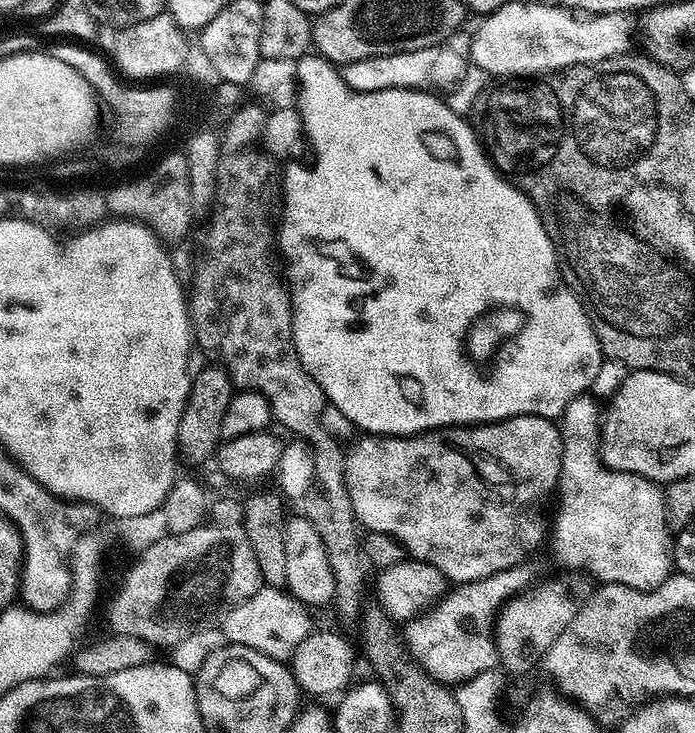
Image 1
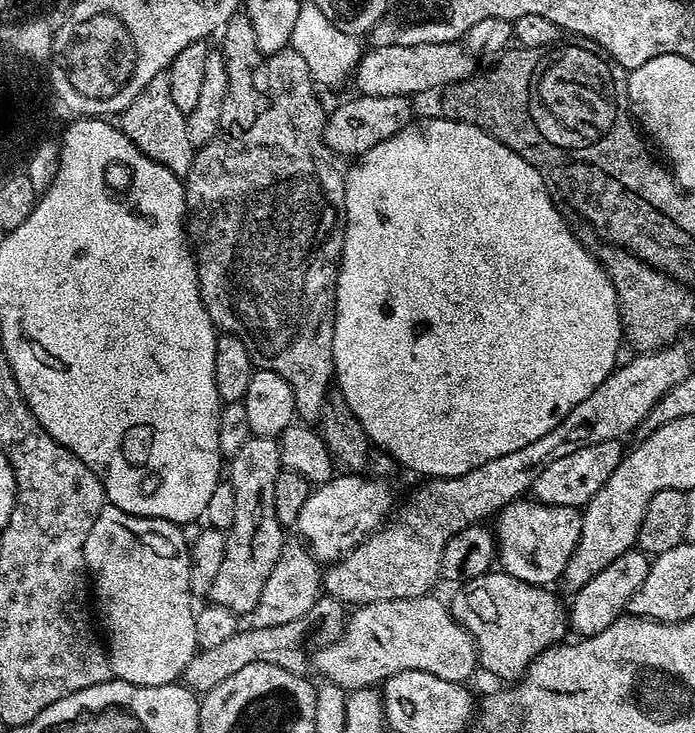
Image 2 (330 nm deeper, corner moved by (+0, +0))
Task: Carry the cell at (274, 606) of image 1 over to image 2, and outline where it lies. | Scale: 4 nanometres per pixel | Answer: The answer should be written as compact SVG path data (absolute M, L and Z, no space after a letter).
M429 594L427 596L419 596L418 598L394 598L393 600L383 600L382 602L370 602L369 604L359 605L355 609L356 612L347 617L346 623L343 625L342 631L339 633L340 640L336 640L333 644L328 644L325 648L320 648L311 657L310 664L314 669L324 675L331 683L340 685L345 690L355 690L357 688L370 688L373 686L383 685L384 681L391 678L394 674L399 674L404 670L420 670L422 672L429 672L438 678L446 678L446 682L454 682L455 684L461 682L468 682L472 676L472 671L477 671L478 668L478 649L470 633L460 625L457 620L452 617L452 609L447 603L444 604L436 597L436 594Z

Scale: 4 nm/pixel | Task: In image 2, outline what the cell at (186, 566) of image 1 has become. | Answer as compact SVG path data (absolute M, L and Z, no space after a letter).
M251 435L230 457L230 464L230 483L238 511L234 513L234 526L226 532L226 558L222 558L222 566L214 578L210 600L231 612L250 614L258 606L262 586L266 586L266 578L270 578L270 570L274 570L274 562L278 562L286 539L285 525L278 522L278 514L274 512L274 482L278 482L282 470L280 445L271 436Z

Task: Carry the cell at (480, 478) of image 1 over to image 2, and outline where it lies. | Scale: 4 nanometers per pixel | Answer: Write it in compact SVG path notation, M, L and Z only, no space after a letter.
M535 498L513 500L494 516L499 567L527 584L552 586L555 580L557 583L580 541L581 515L580 508L550 506Z

